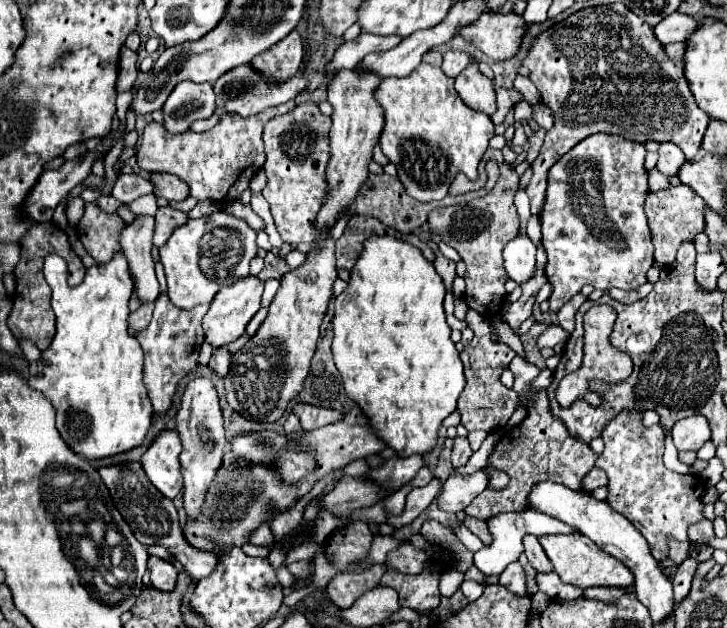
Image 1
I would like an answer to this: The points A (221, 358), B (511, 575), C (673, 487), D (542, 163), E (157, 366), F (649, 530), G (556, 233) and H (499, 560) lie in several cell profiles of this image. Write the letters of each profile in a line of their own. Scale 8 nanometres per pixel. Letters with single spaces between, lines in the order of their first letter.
A
B
C F
D
E
G
H

